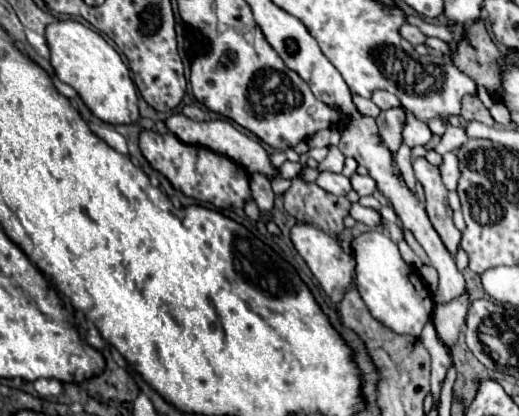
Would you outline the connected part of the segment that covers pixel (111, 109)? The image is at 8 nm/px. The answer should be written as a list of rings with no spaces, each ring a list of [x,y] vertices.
[[[58,20],[46,26],[46,42],[50,46],[50,62],[58,78],[70,84],[84,104],[108,124],[134,124],[138,114],[138,94],[130,78],[128,66],[122,62],[120,54],[92,28],[76,20]]]

